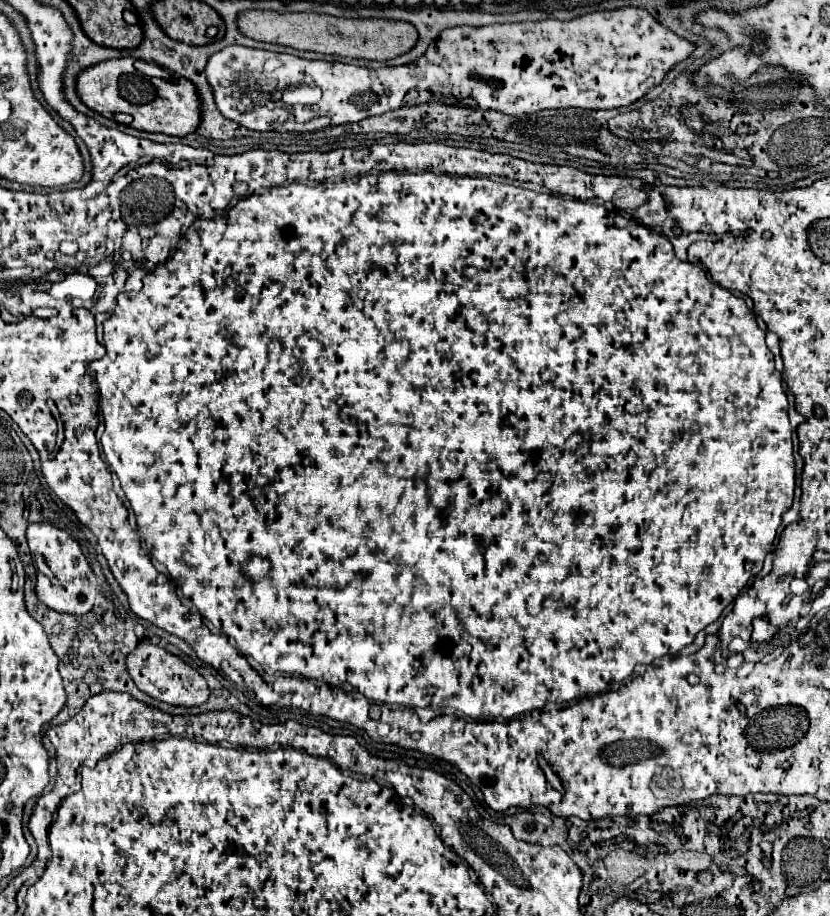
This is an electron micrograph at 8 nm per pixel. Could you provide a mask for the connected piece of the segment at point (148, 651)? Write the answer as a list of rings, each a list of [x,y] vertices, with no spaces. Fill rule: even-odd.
[[[141,643],[133,653],[127,657],[127,669],[133,679],[133,683],[139,687],[139,691],[147,693],[153,699],[159,699],[169,705],[183,705],[183,707],[195,707],[209,699],[209,685],[203,675],[199,675],[197,669],[187,665],[177,655],[171,655],[163,647]]]

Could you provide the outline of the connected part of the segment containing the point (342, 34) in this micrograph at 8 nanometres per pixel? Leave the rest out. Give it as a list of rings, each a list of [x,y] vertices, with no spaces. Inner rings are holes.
[[[243,11],[239,13],[239,31],[243,35],[279,43],[301,51],[315,51],[323,55],[339,55],[353,59],[393,59],[411,51],[417,43],[417,29],[407,21],[391,19],[341,19],[319,13],[275,13],[275,11]]]

